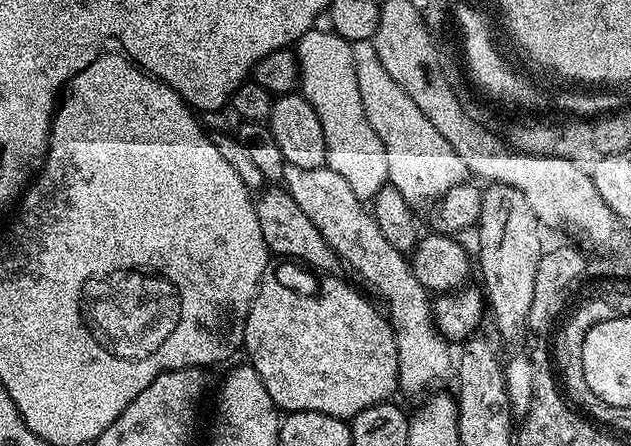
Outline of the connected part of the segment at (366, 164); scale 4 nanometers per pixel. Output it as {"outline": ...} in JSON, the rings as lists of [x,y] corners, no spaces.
{"outline":[[[308,29],[295,43],[297,65],[301,69],[299,92],[311,107],[315,107],[315,115],[319,115],[319,123],[323,123],[323,139],[327,139],[325,165],[347,179],[360,201],[369,203],[389,184],[387,151],[383,151],[383,139],[379,139],[375,127],[367,123],[367,111],[363,111],[352,44],[325,29]]]}

